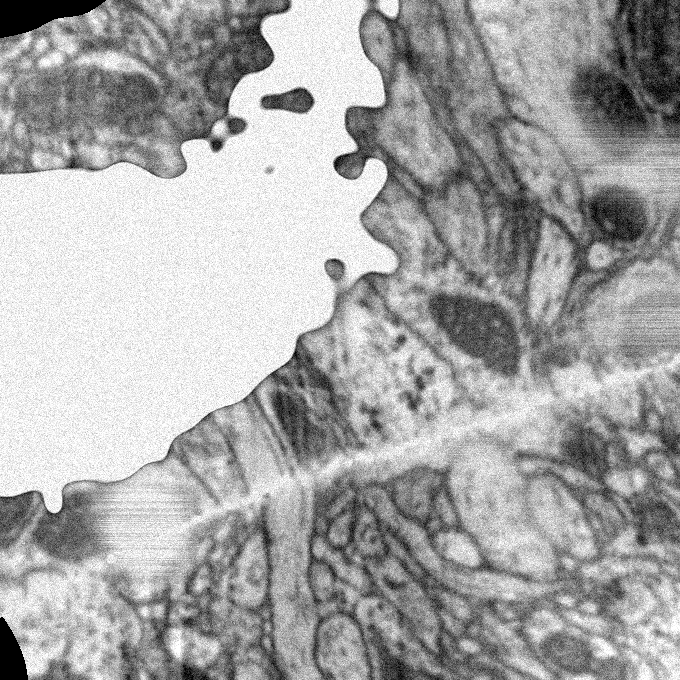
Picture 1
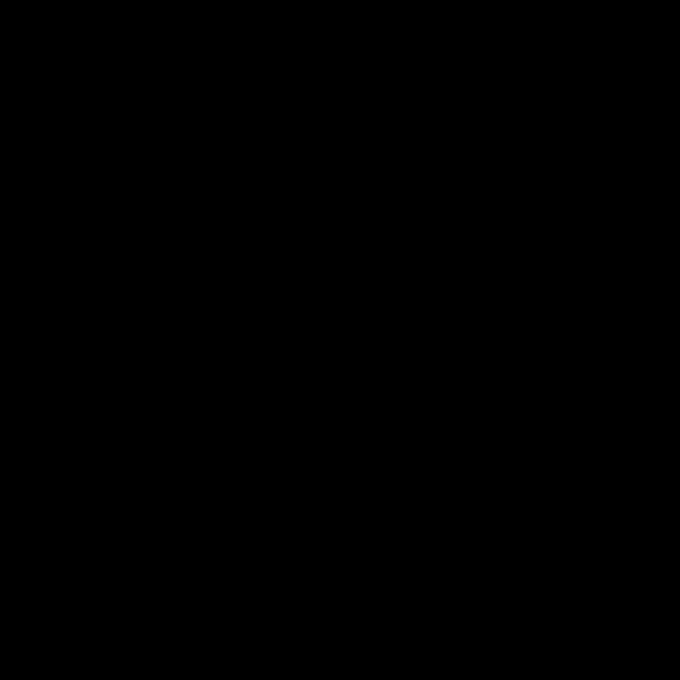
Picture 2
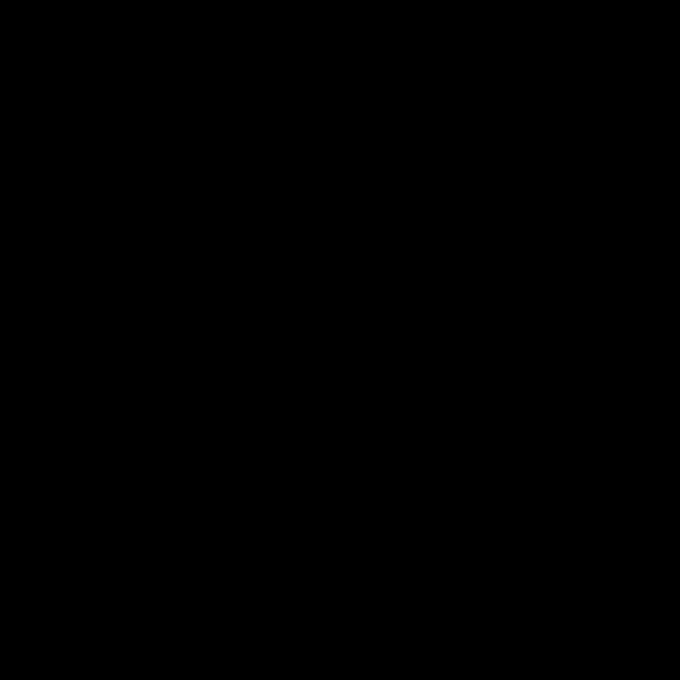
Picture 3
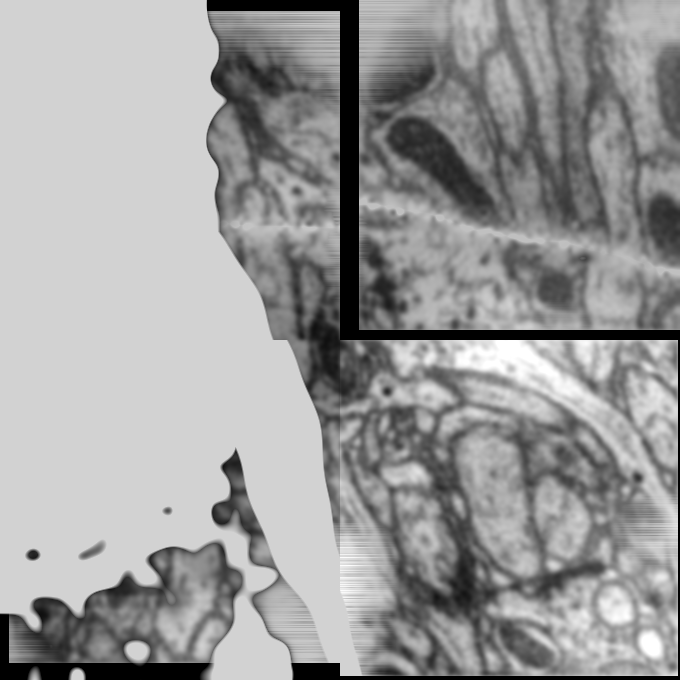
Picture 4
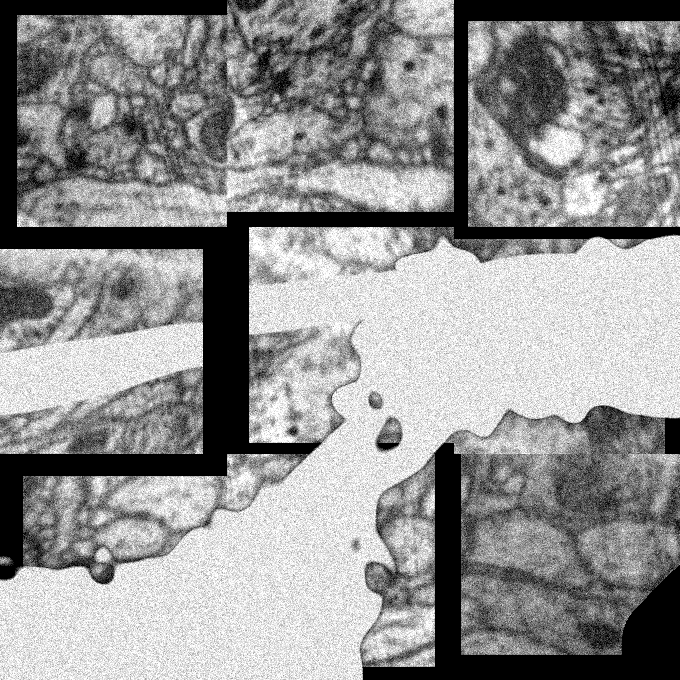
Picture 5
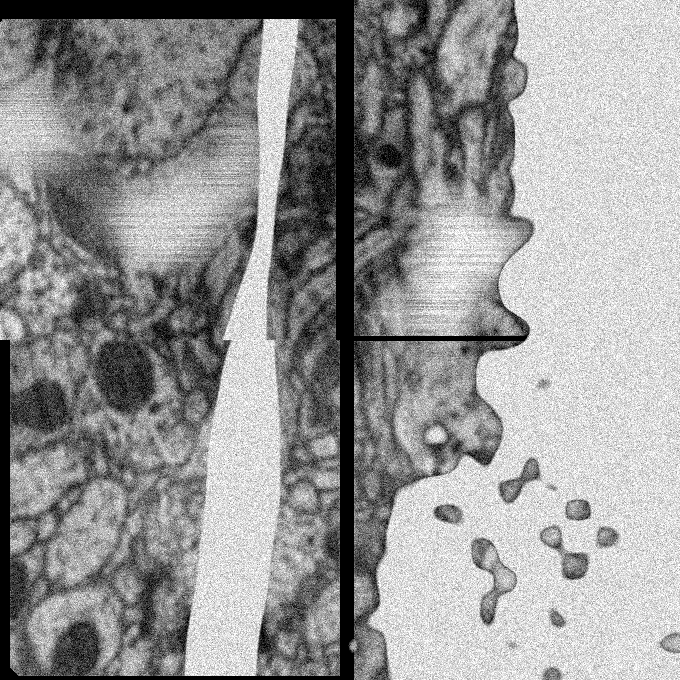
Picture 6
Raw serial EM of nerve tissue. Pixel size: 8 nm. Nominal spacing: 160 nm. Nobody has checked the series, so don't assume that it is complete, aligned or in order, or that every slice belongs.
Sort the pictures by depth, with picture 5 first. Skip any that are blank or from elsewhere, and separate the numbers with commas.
5, 1, 4, 6

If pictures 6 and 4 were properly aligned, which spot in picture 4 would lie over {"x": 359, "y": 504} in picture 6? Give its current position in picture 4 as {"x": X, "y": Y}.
{"x": 415, "y": 425}

